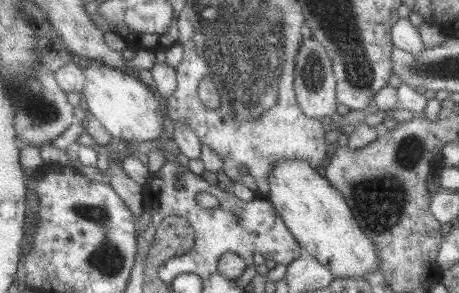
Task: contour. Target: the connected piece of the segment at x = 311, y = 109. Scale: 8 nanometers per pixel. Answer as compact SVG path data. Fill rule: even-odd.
M303 38L296 49L294 61L294 78L292 81L300 110L310 118L320 119L336 112L337 100L335 97L335 78L333 75L330 57L326 49L312 38Z

